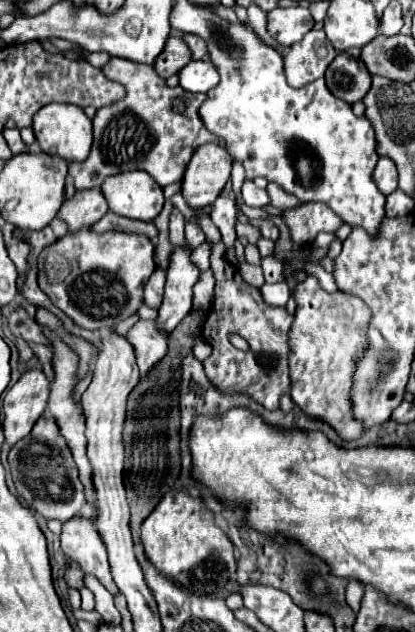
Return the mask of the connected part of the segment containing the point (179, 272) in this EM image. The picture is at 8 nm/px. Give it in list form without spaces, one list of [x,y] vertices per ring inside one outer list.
[[[175,247],[171,255],[165,297],[155,319],[157,327],[165,333],[171,333],[191,311],[193,285],[199,279],[199,269],[191,263],[189,255],[191,255],[189,247]]]

